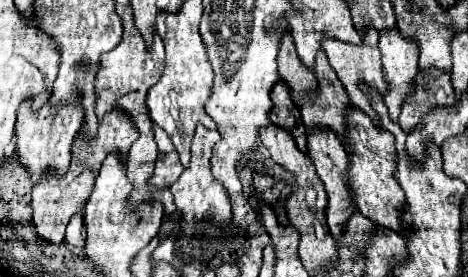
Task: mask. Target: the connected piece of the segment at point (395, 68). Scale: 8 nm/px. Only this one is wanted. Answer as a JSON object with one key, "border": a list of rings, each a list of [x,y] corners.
{"border":[[[392,29],[380,31],[378,49],[382,53],[382,71],[388,81],[384,103],[390,109],[390,117],[398,121],[402,99],[412,91],[412,79],[418,71],[416,43],[412,43],[412,39],[404,39],[398,29]]]}

